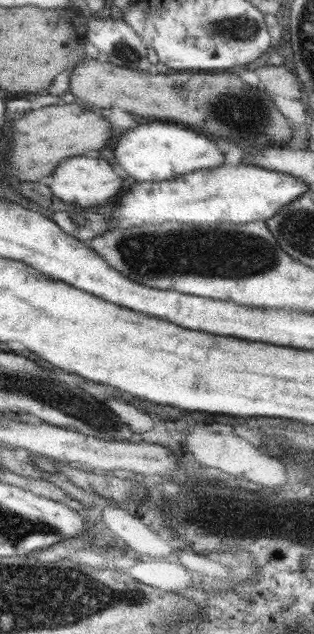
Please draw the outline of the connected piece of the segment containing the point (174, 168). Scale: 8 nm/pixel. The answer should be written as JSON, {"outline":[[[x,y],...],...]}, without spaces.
{"outline":[[[151,120],[150,123],[136,123],[135,126],[131,129],[126,129],[125,132],[117,138],[116,146],[117,148],[113,150],[113,159],[137,182],[167,180],[180,174],[193,172],[193,170],[218,167],[228,159],[219,151],[209,136],[198,134],[178,123],[166,121]]]}

